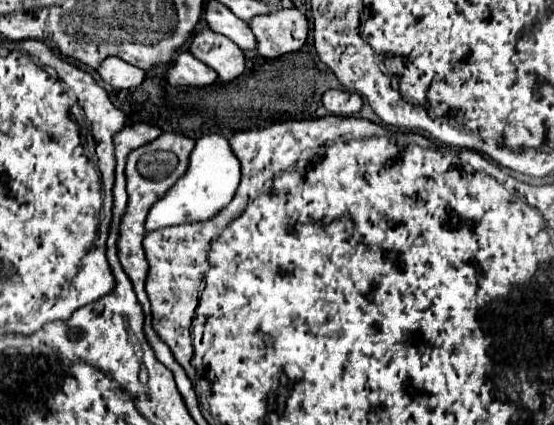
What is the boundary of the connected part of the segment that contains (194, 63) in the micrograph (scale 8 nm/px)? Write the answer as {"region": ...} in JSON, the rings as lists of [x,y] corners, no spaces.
{"region":[[[180,52],[176,56],[176,62],[172,62],[172,66],[168,68],[166,80],[172,86],[206,88],[218,80],[218,74],[214,70],[208,70],[208,66],[190,52]]]}

